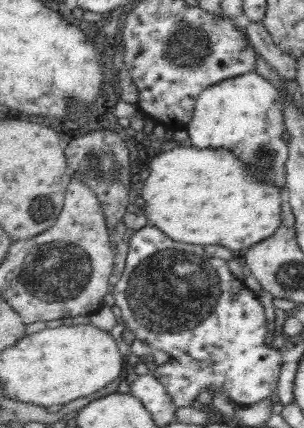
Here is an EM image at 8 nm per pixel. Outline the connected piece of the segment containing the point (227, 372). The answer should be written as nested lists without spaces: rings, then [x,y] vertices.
[[[145,225],[141,229],[134,231],[130,236],[124,272],[121,278],[115,282],[112,295],[114,296],[114,304],[121,309],[121,318],[124,320],[124,326],[135,334],[135,338],[144,341],[151,349],[163,350],[163,352],[167,352],[171,356],[171,359],[159,365],[153,374],[157,380],[161,381],[175,407],[191,407],[199,394],[205,392],[205,390],[226,394],[229,397],[229,401],[237,405],[255,404],[261,402],[261,400],[269,400],[273,394],[276,394],[280,368],[282,367],[282,356],[281,350],[274,350],[273,347],[265,344],[265,337],[271,331],[272,324],[265,317],[261,301],[259,301],[258,295],[230,272],[227,261],[207,256],[204,245],[187,244],[171,240],[163,232],[157,230],[155,226]]]

